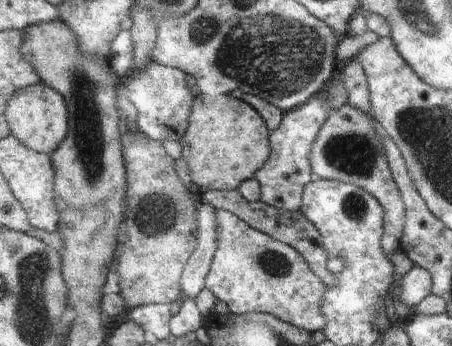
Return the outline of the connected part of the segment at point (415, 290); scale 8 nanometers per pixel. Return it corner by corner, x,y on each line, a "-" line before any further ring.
413,266
401,280
397,300
399,300
401,304
405,304
405,306
412,309
426,296
432,294
432,284
433,278
431,278
431,274
429,274
425,268
421,268
421,266

